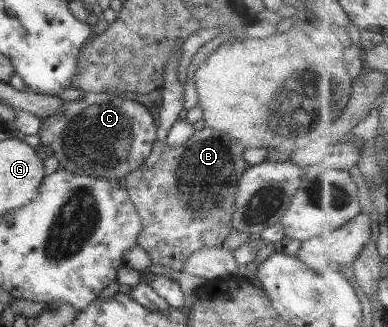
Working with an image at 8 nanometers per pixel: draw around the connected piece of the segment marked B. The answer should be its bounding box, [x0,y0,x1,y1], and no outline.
[121,126,248,271]

